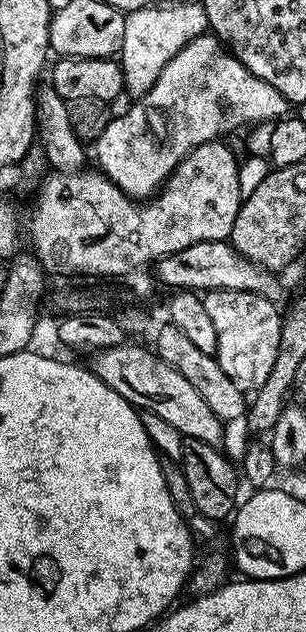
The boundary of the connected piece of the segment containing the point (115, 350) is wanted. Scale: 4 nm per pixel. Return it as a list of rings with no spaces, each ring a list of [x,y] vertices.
[[[126,342],[119,346],[94,351],[92,356],[91,371],[103,383],[111,386],[115,394],[129,401],[134,408],[141,412],[159,414],[159,418],[175,426],[175,430],[179,430],[182,437],[207,442],[214,446],[222,443],[220,441],[221,428],[223,428],[221,419],[212,412],[211,406],[207,406],[207,402],[203,402],[199,390],[195,390],[195,386],[191,386],[191,382],[187,382],[187,378],[183,378],[179,370],[163,362],[163,358],[158,356],[156,351],[149,349],[148,352],[137,344]]]

